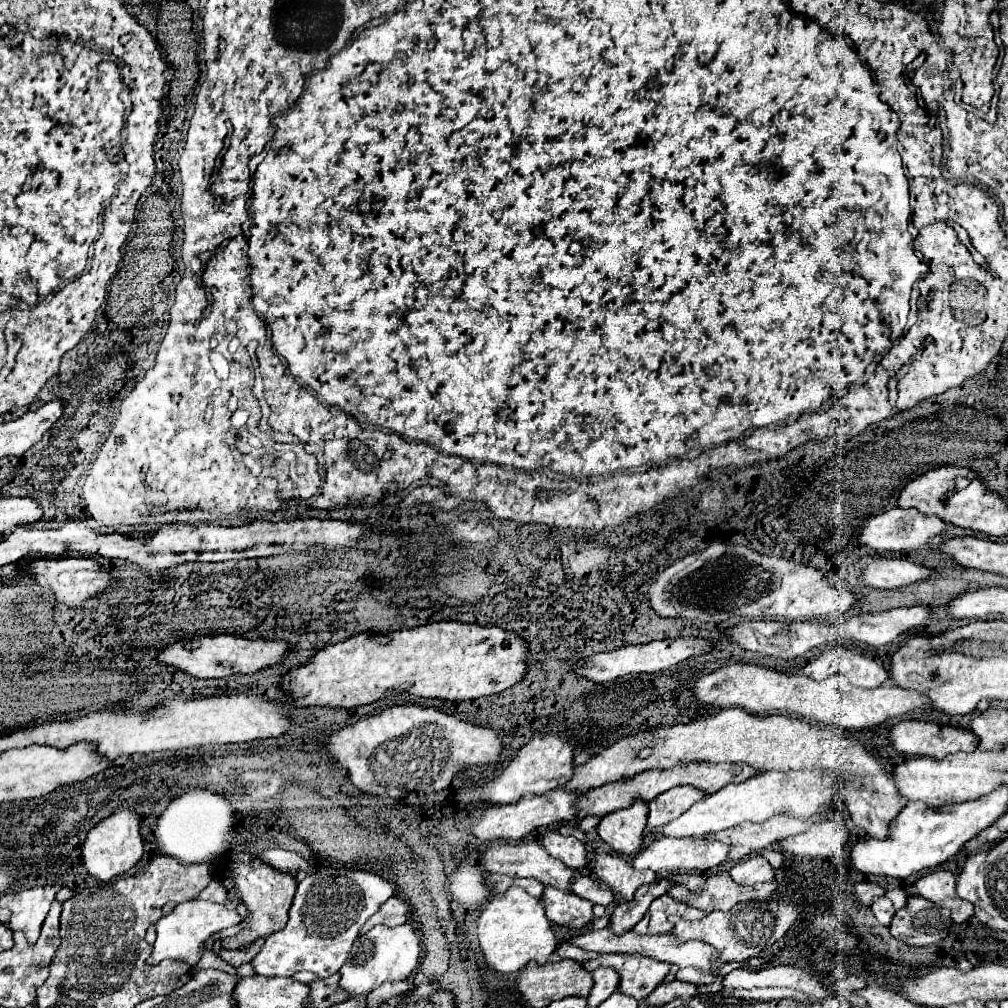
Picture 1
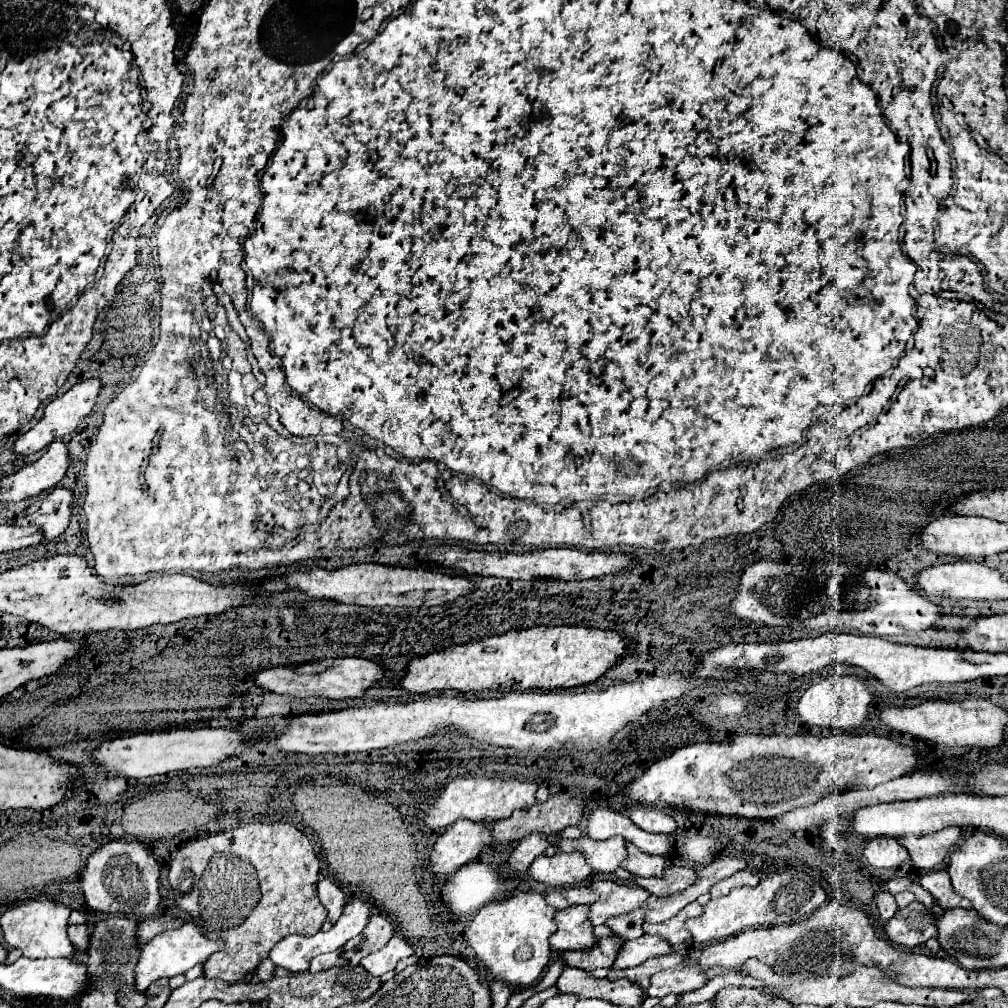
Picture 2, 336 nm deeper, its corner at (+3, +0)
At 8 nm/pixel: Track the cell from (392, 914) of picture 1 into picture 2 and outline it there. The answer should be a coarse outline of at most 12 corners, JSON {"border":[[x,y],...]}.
{"border":[[372,915],[344,949],[316,955],[310,971],[356,967],[392,935],[392,923]]}

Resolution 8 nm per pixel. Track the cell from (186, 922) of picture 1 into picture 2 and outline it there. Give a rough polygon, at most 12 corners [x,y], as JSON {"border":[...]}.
{"border":[[190,921],[142,947],[136,989],[222,949]]}

